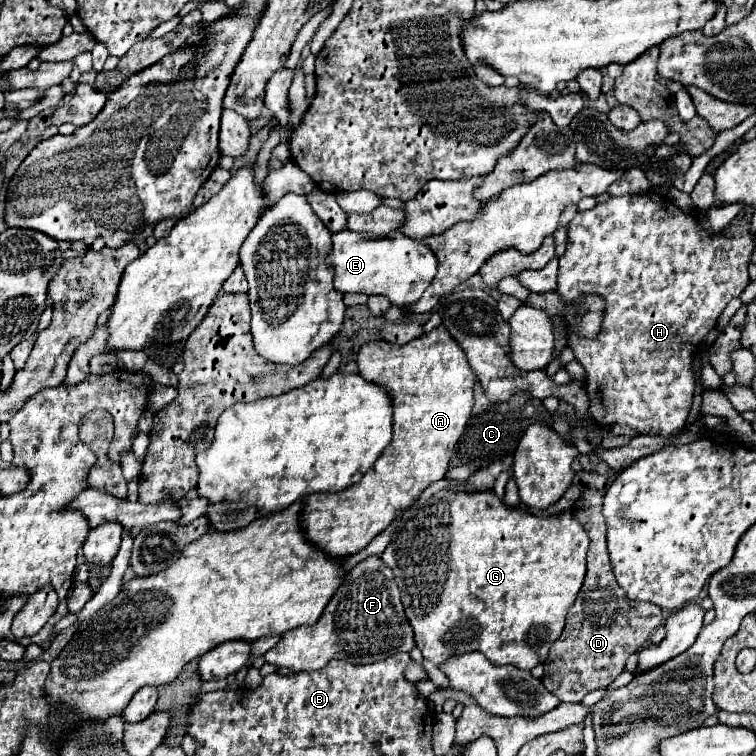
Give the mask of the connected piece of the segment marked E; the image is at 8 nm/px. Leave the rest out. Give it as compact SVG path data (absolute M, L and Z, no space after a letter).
M344 228L332 234L332 250L328 262L334 268L334 288L342 294L362 292L368 296L386 296L394 306L408 306L420 300L437 271L436 256L428 246L418 240L410 240L402 232L392 232L386 238L364 240L360 234Z

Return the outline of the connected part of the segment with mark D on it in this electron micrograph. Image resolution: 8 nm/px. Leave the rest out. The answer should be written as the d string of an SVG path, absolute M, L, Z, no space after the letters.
M584 488L582 496L572 506L572 514L590 538L588 572L576 602L568 610L564 632L550 648L542 676L548 692L556 694L562 702L582 702L588 692L612 684L624 670L626 658L644 648L652 632L664 620L662 610L656 608L656 604L630 602L624 596L624 590L618 586L606 550L606 520L602 516L602 498L604 492L596 488Z

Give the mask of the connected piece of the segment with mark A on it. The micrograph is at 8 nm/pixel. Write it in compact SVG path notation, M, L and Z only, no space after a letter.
M442 324L404 346L390 344L384 340L368 342L360 348L356 364L358 374L364 380L380 384L390 394L394 408L392 442L384 448L372 470L364 474L364 480L360 480L360 484L354 484L352 488L348 488L348 492L320 492L320 496L306 496L300 512L300 524L306 540L310 540L310 544L320 548L324 554L340 560L366 548L378 534L382 534L396 520L400 512L410 508L432 482L444 478L454 448L464 434L474 406L472 388L476 374L470 368L464 350L452 340L452 336Z

